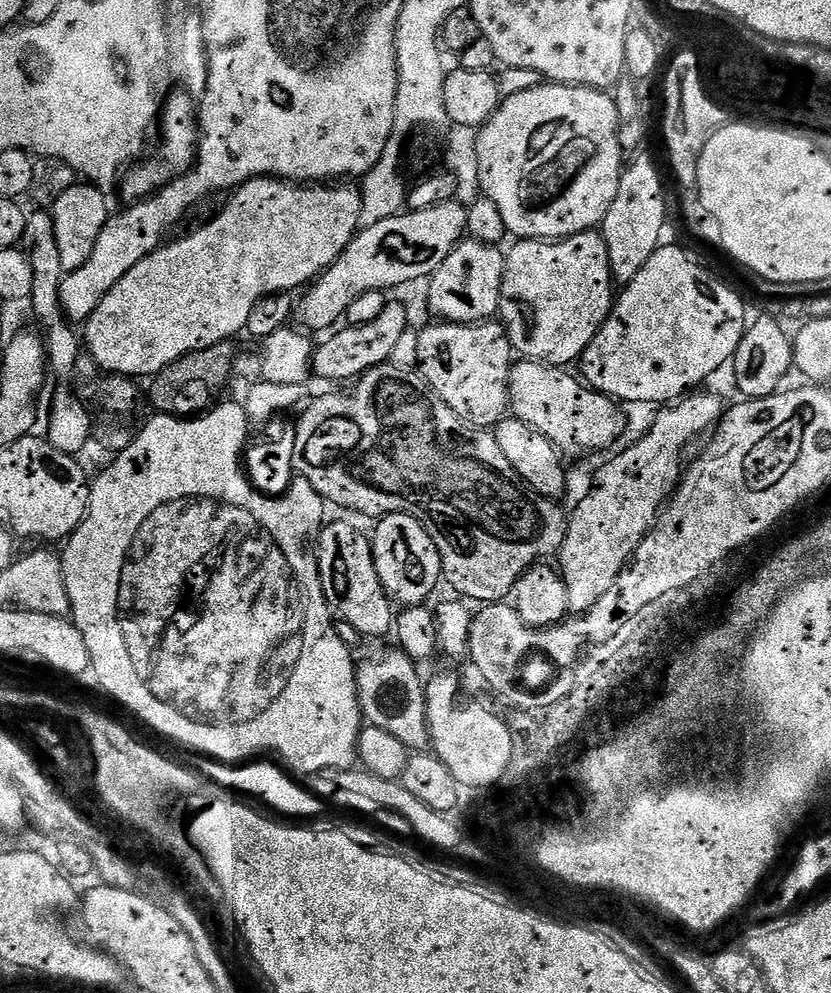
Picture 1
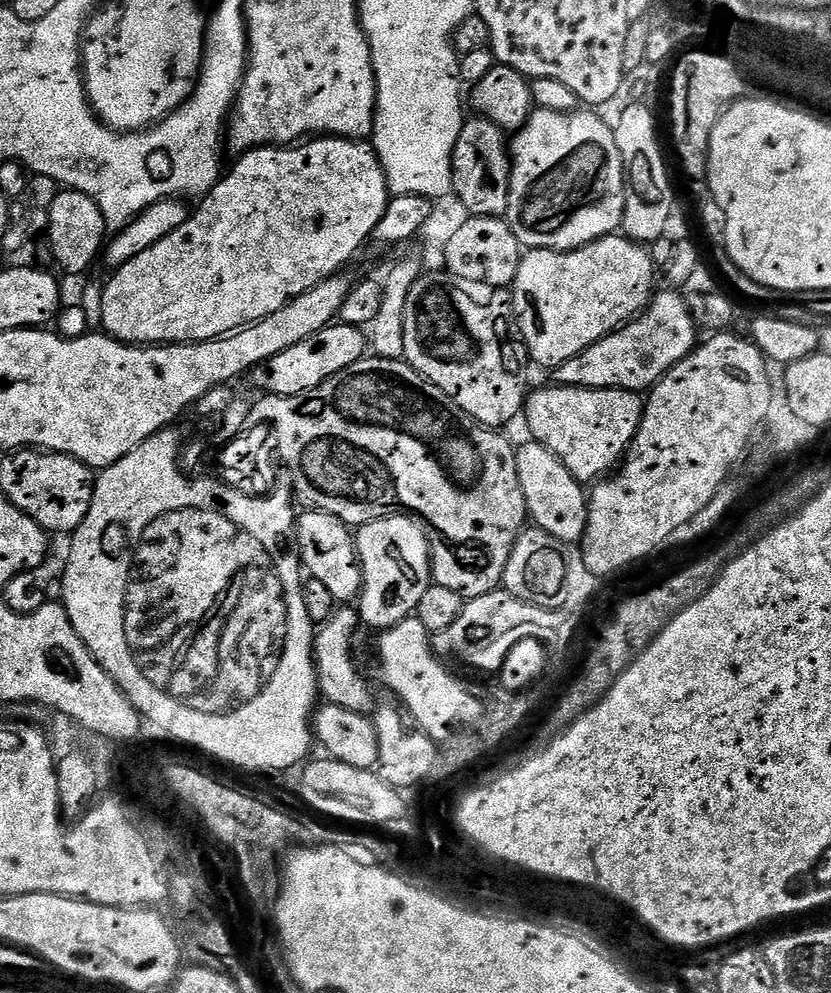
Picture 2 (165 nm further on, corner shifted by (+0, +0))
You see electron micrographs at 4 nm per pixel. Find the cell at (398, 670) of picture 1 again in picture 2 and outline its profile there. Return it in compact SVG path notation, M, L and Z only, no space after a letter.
M340 606L336 613L324 624L324 629L314 636L314 651L316 654L316 677L320 680L320 693L323 699L334 706L342 706L346 710L371 713L373 685L364 681L362 673L356 669L352 661L352 631L361 627L362 621L357 609L352 606Z

